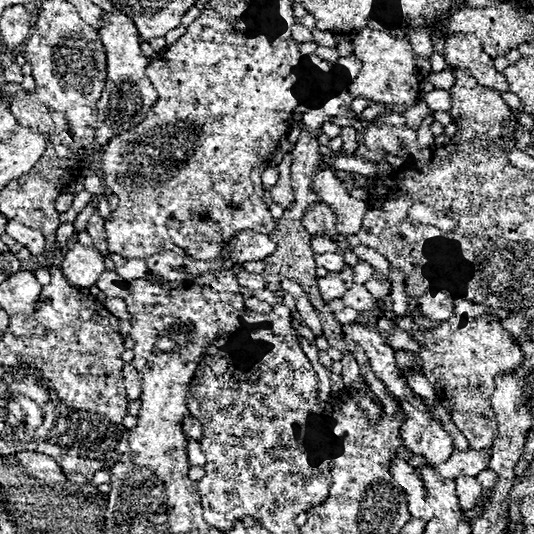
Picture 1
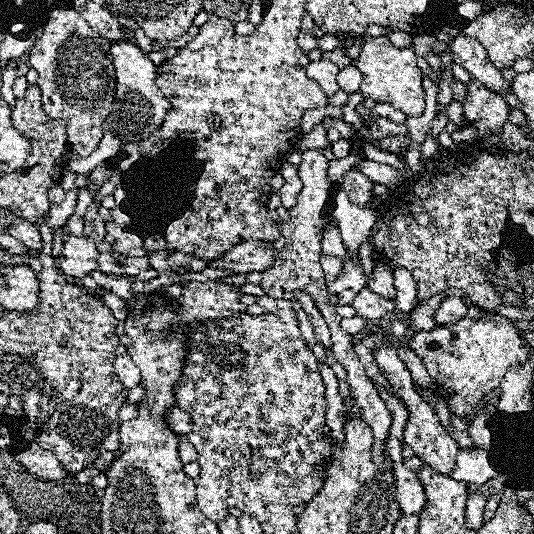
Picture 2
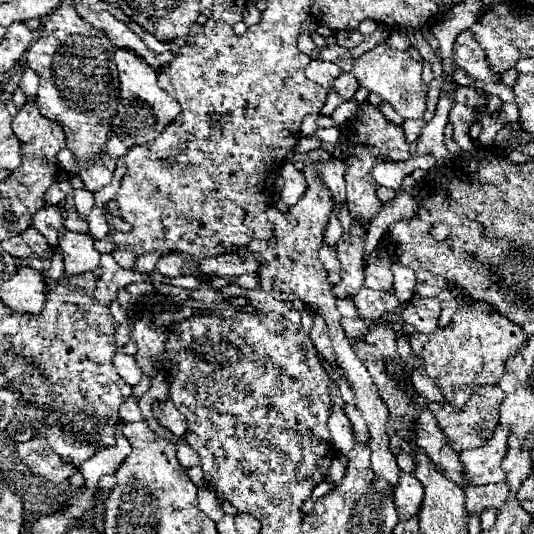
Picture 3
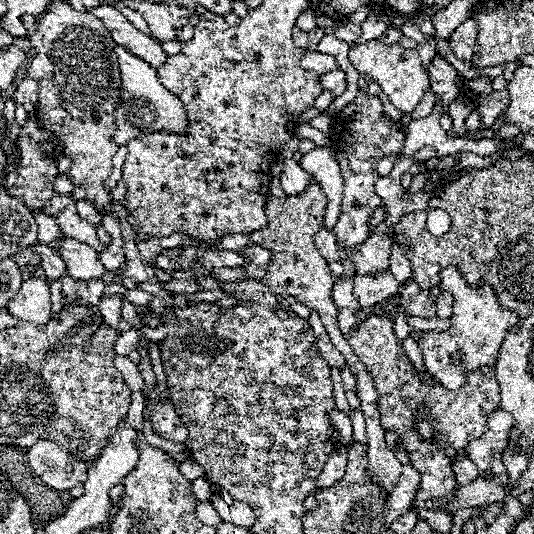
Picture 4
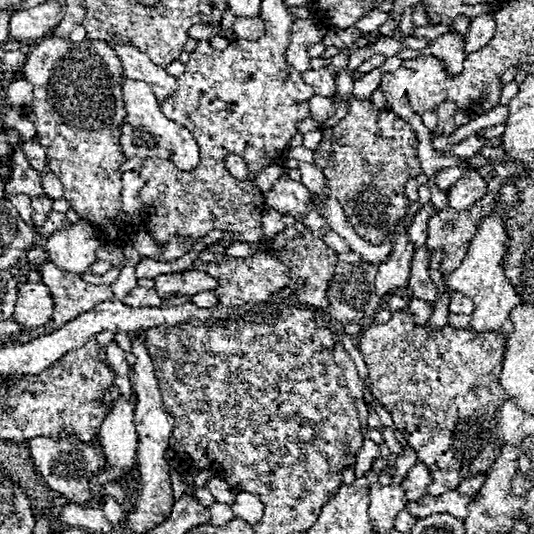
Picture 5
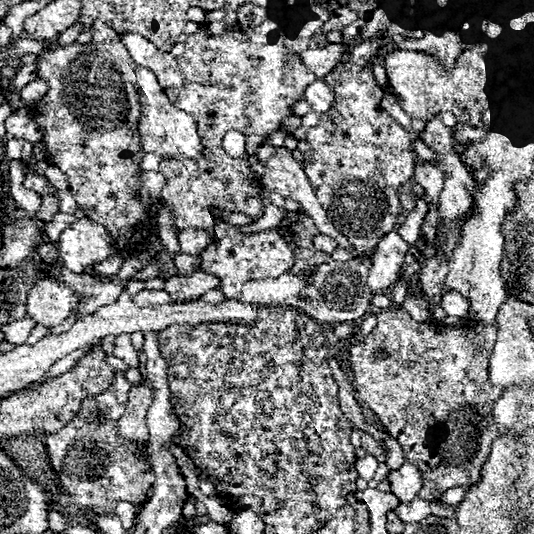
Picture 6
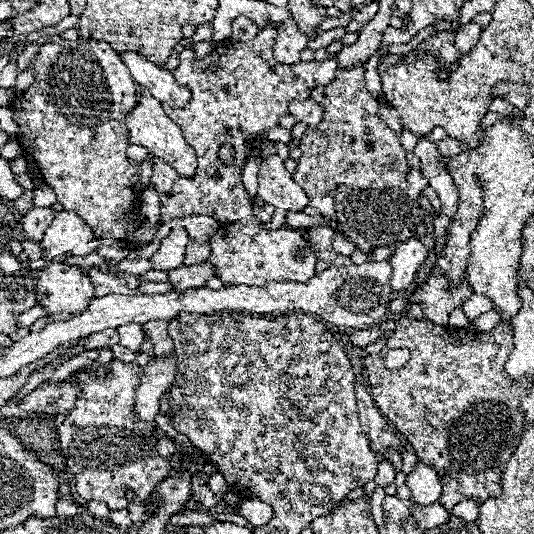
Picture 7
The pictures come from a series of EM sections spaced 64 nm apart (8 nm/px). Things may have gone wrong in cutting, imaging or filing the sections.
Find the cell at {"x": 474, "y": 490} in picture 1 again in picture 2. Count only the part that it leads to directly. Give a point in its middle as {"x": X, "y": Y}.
{"x": 476, "y": 504}

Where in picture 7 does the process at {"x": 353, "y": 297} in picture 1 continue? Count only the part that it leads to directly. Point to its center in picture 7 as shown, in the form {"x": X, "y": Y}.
{"x": 410, "y": 257}

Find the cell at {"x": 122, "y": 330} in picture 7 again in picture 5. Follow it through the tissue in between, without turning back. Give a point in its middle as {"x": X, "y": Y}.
{"x": 117, "y": 357}

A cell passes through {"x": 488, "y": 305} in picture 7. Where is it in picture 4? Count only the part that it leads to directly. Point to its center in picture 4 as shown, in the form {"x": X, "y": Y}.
{"x": 446, "y": 302}

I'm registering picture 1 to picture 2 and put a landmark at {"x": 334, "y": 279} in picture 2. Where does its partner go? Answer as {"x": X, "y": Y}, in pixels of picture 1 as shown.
{"x": 327, "y": 273}

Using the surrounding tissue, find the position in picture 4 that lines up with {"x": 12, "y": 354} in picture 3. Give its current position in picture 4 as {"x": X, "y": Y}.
{"x": 15, "y": 363}

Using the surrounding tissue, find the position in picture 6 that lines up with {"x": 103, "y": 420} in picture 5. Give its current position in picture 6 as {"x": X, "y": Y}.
{"x": 113, "y": 419}

